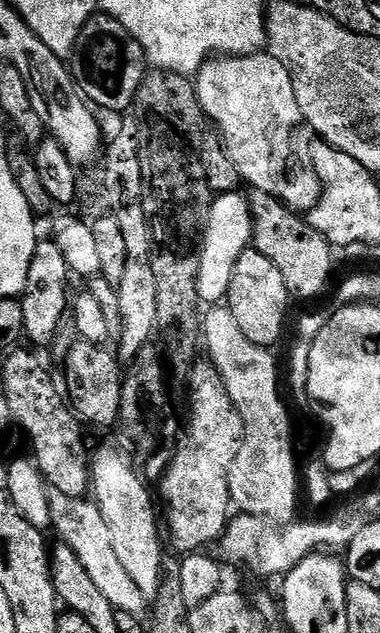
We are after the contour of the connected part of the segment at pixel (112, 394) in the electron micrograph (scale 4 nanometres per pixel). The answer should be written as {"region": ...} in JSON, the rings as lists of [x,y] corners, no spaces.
{"region":[[[85,339],[76,341],[64,359],[63,386],[71,406],[85,424],[111,428],[119,417],[119,399],[122,397],[124,380],[120,359],[108,349],[107,346]]]}

